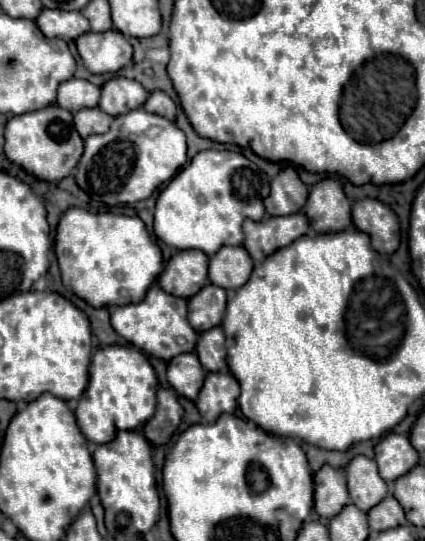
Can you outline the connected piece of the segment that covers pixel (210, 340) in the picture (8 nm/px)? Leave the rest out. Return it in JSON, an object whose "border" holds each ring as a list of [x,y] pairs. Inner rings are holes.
{"border":[[[220,326],[206,330],[200,334],[196,344],[196,354],[204,370],[208,372],[224,372],[226,370],[226,336]]]}

